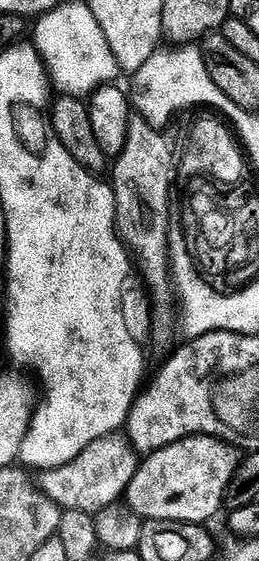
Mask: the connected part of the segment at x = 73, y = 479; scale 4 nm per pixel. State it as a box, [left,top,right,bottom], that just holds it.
[39,432,139,514]

